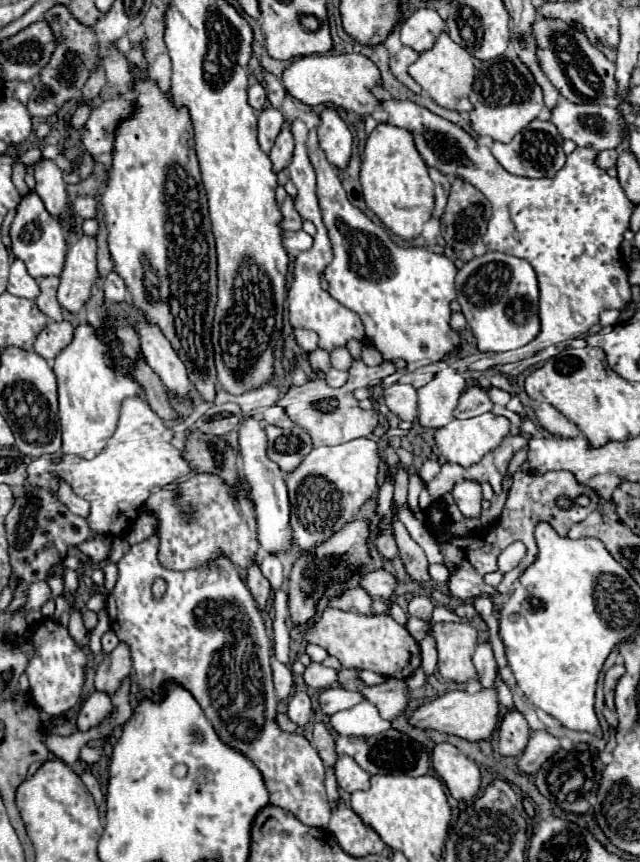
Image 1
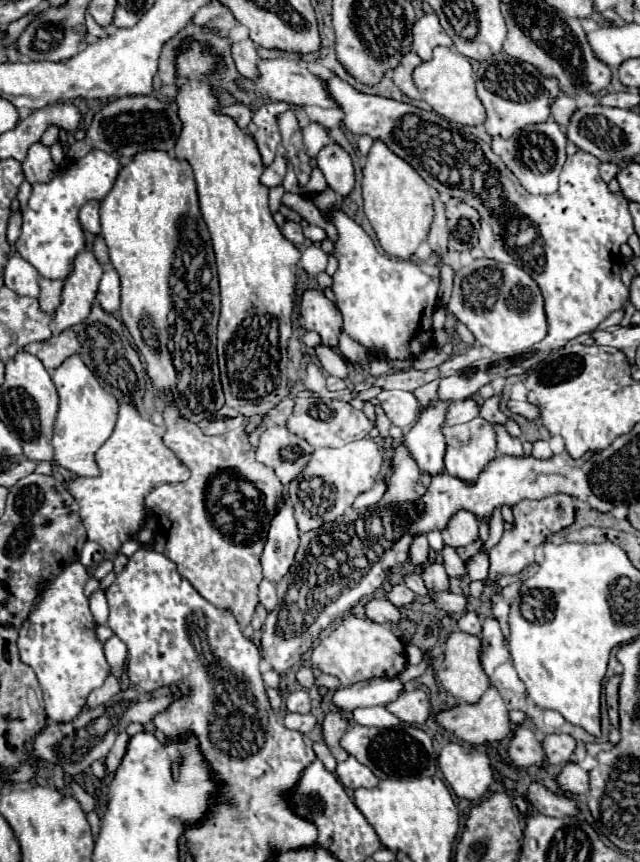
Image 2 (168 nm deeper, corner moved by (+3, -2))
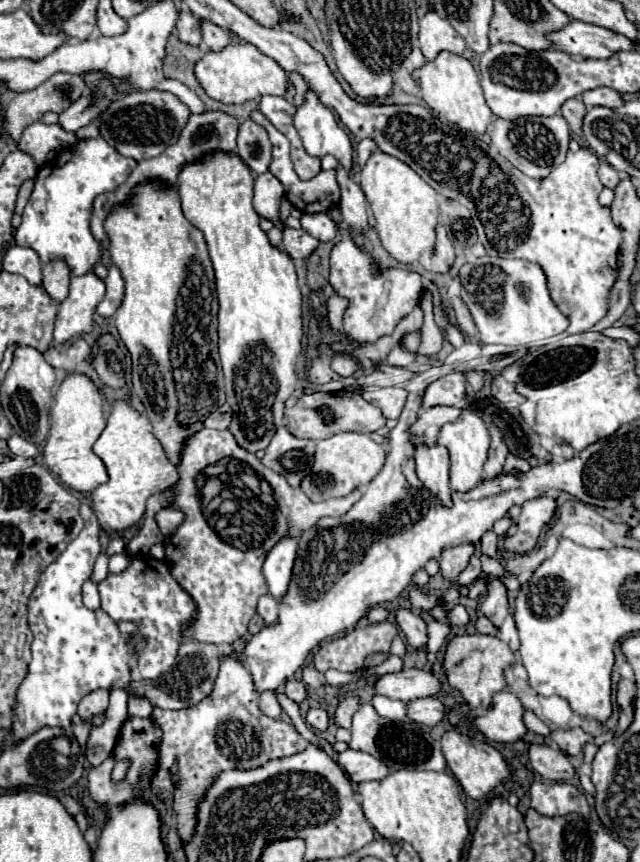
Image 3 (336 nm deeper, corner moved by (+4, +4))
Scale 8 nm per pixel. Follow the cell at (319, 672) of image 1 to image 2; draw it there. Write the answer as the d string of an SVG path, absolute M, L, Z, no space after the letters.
M351 614L345 616L343 622L329 636L325 636L317 648L313 648L311 662L313 668L321 670L323 674L339 678L343 686L353 686L371 678L397 676L407 666L407 656L401 640L395 638L389 624L377 624Z

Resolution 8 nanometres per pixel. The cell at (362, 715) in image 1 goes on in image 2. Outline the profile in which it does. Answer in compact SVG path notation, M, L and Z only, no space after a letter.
M373 706L373 708L355 708L353 718L361 726L381 726L381 728L391 728L399 724L399 718L393 716L387 708L383 706Z

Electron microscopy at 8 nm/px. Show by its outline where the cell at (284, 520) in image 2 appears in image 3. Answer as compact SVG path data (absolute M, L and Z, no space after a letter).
M284 536L278 540L278 544L268 552L264 562L264 578L268 582L268 592L280 600L284 596L284 590L288 588L292 566L296 558L298 540L296 536Z

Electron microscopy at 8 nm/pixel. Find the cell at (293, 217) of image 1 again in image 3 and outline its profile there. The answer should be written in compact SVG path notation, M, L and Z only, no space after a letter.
M284 226L284 240L282 240L282 244L284 244L284 248L286 248L286 252L292 256L292 258L306 258L306 256L310 256L316 248L318 248L318 240L316 238L312 238L306 230L302 230L302 228L298 228L298 230L294 230L294 228L288 228L288 226Z

